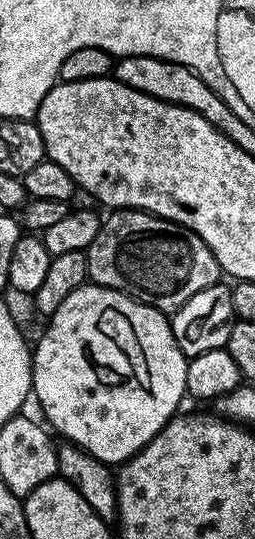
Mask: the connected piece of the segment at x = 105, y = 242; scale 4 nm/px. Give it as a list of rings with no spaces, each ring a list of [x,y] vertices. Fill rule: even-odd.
[[[116,209],[102,219],[93,244],[86,248],[87,277],[94,285],[121,290],[155,310],[174,312],[205,288],[220,281],[213,252],[189,228],[144,210]]]

